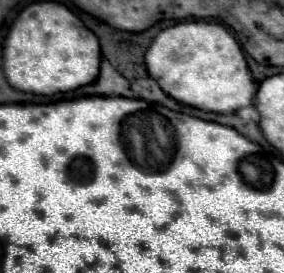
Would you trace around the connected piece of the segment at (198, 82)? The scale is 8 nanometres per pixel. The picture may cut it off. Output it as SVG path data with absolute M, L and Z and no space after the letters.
M183 21L163 29L145 53L151 79L175 101L213 113L235 113L253 103L257 85L235 37L219 23Z

